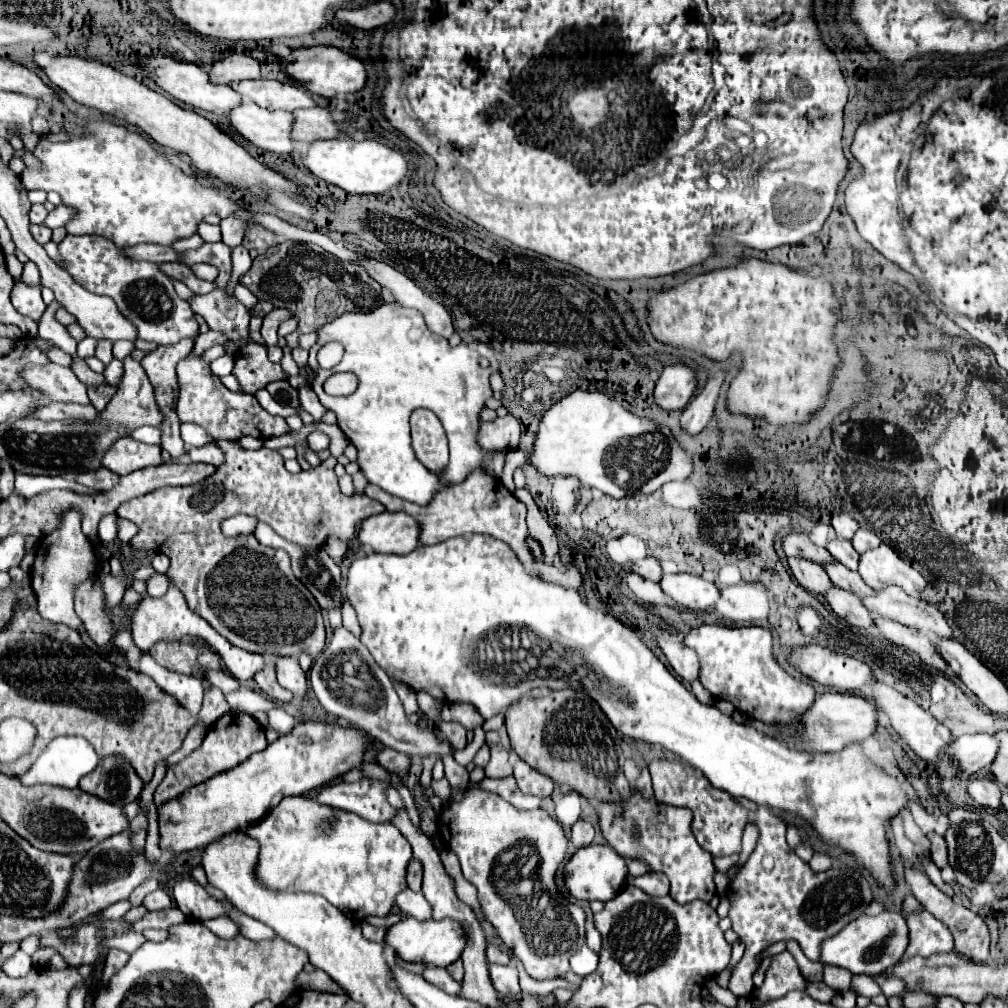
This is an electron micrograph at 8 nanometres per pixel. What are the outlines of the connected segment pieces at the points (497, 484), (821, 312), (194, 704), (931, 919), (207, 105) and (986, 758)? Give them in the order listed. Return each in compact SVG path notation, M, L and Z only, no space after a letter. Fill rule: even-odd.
M476 470L472 472L462 484L442 484L438 488L438 492L434 494L434 498L430 500L430 504L426 506L418 506L406 500L396 500L396 496L386 494L382 488L373 484L368 484L364 494L378 502L382 502L386 506L388 512L406 512L412 518L416 518L422 526L422 534L420 534L420 544L438 544L444 542L448 538L460 536L460 534L488 534L494 536L502 542L506 542L518 558L522 558L522 564L526 566L526 570L534 576L540 576L548 582L554 584L562 584L566 588L574 588L580 590L582 586L582 576L574 566L566 566L564 572L560 572L556 566L534 566L532 564L532 554L526 546L526 506L516 500L504 486L500 480Z
M754 258L740 262L736 268L696 276L672 290L656 294L648 304L650 328L656 340L694 348L714 360L726 360L734 350L740 350L744 364L736 374L736 380L730 382L728 408L730 412L762 416L766 422L778 426L804 424L808 416L824 404L832 372L840 364L832 344L838 308L840 304L832 294L832 284L826 278L798 274L782 264Z
M146 652L144 658L140 660L140 670L148 676L152 676L156 680L156 684L166 690L166 692L172 692L172 696L176 696L180 702L184 702L184 706L192 712L197 714L202 707L203 702L203 686L202 682L192 676L186 676L186 674L176 674L176 672L170 672L162 666L158 666L150 654Z
M914 910L908 914L908 928L910 928L910 944L900 960L910 960L912 956L934 956L940 952L954 950L952 932L944 928L942 920L928 914L928 910Z
M156 56L156 58L142 58L140 60L140 68L152 80L156 80L156 84L164 92L168 92L170 96L174 96L176 100L182 100L188 106L202 108L202 110L216 112L216 114L228 114L228 112L232 112L232 108L238 108L242 104L242 96L234 88L212 84L208 80L208 72L204 68L196 66L196 64L174 60L174 58L168 58L168 56Z
M974 734L960 736L954 740L946 752L960 764L962 778L968 778L976 770L988 768L998 752L998 740L992 734Z

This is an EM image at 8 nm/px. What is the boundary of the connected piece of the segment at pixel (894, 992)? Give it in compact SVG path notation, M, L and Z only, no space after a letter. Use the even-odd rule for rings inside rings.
M886 970L884 974L872 976L872 980L880 986L880 990L882 990L882 994L884 994L886 998L902 996L902 994L904 994L904 980L900 980L898 976L892 976L890 970Z

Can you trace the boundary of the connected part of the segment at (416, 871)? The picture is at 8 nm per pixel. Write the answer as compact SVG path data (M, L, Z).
M412 858L406 870L408 870L408 888L414 892L420 892L422 890L422 864Z

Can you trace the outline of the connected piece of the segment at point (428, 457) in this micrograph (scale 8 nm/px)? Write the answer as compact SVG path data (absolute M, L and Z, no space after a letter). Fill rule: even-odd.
M418 408L410 416L410 426L412 426L412 448L416 452L416 458L428 470L442 476L448 464L448 442L440 420L430 410Z

